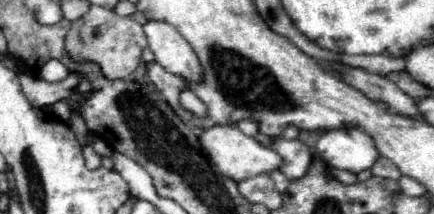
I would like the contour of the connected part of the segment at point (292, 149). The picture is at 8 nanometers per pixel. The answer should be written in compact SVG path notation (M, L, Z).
M258 134L258 142L272 148L274 152L278 152L282 156L282 166L280 172L288 178L288 180L296 180L302 178L312 162L312 150L300 142L300 140L286 140L282 136L276 136L274 142L272 138Z

